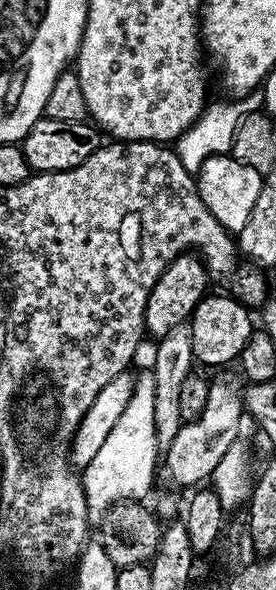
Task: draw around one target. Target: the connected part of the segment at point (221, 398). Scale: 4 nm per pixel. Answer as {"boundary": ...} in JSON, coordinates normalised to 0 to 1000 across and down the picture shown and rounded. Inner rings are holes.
{"boundary":[[[801,636],[786,644],[775,641],[757,651],[750,686],[736,686],[736,700],[721,700],[714,710],[659,715],[649,734],[634,734],[634,747],[620,747],[620,754],[594,759],[591,792],[598,785],[598,805],[634,824],[699,829],[739,820],[728,817],[739,812],[746,817],[768,807],[779,788],[793,788],[808,768],[822,768],[822,761],[837,761],[837,747],[851,747],[851,734],[866,734],[866,707],[891,702],[880,681],[880,649],[870,641],[859,642],[841,642],[830,636]]]}

